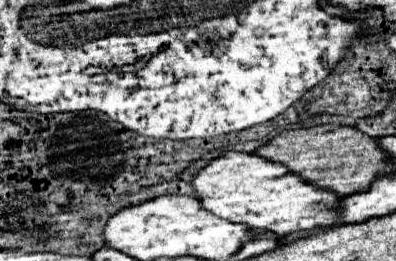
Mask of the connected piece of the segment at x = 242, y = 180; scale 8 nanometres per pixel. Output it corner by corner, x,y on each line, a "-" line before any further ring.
228,150
228,152
220,154
218,158
210,160
204,168
200,168
192,176
190,186
192,186
194,194
200,198
200,206
204,210
208,210
224,220
230,220
230,222
242,222
242,224
248,224
258,230
276,232
278,236
288,236
298,230
310,230
314,226
332,226
338,222
336,214
332,212
338,202
338,196
334,192
326,192
326,190
308,186
306,182
302,182
302,178
288,172
288,168
284,168
282,164
274,164
256,154

